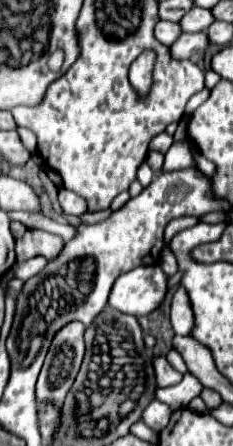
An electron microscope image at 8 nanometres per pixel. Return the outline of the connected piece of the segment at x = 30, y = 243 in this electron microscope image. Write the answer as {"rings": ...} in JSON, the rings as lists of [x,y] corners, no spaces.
{"rings":[[[27,230],[16,240],[16,260],[22,262],[33,256],[55,258],[57,252],[61,252],[61,246],[63,246],[63,240],[55,234],[41,232],[41,230]]]}

